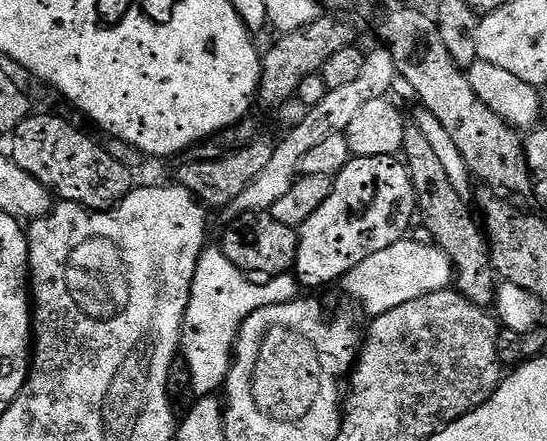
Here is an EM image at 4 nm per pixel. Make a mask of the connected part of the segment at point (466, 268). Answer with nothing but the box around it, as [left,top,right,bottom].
[401,124,495,308]

